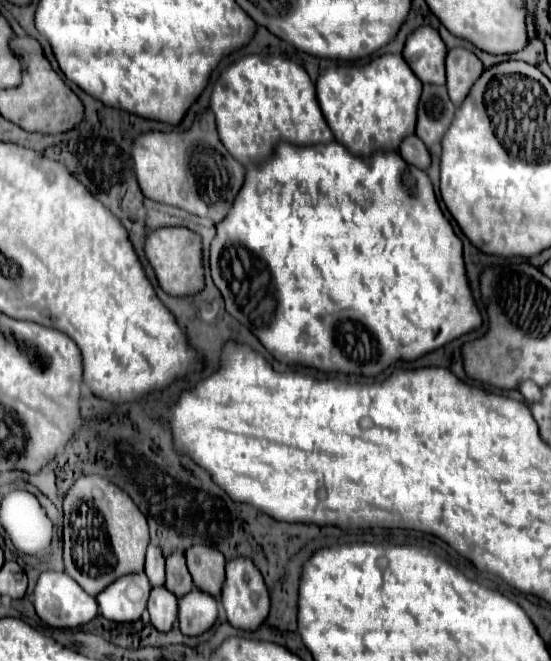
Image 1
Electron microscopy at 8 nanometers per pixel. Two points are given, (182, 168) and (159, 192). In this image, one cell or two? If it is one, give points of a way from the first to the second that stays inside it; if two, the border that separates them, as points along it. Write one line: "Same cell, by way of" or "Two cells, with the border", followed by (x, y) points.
Same cell, by way of (164, 184)

